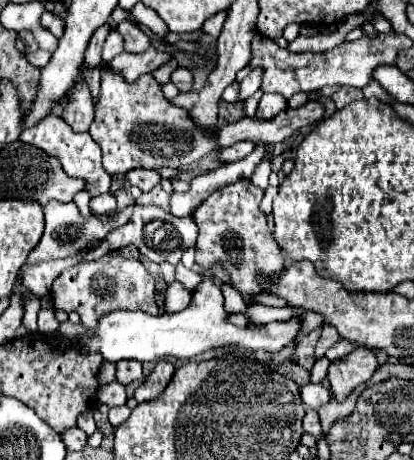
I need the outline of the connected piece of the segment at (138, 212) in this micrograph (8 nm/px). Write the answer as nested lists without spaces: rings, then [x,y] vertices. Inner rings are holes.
[[[135,203],[133,207],[133,215],[131,215],[131,221],[115,231],[111,231],[101,243],[99,243],[99,249],[91,249],[88,252],[87,257],[82,262],[89,262],[97,260],[99,257],[103,257],[105,253],[109,253],[109,247],[111,249],[121,249],[121,247],[127,247],[127,245],[135,245],[141,255],[145,255],[147,259],[155,261],[155,263],[161,263],[161,261],[169,261],[173,265],[177,265],[181,261],[181,253],[183,249],[195,245],[197,241],[197,225],[191,217],[185,217],[185,219],[177,219],[173,217],[171,213],[163,211],[159,205],[153,205],[153,203]],[[173,231],[177,233],[177,239],[179,239],[179,245],[173,247]]]

